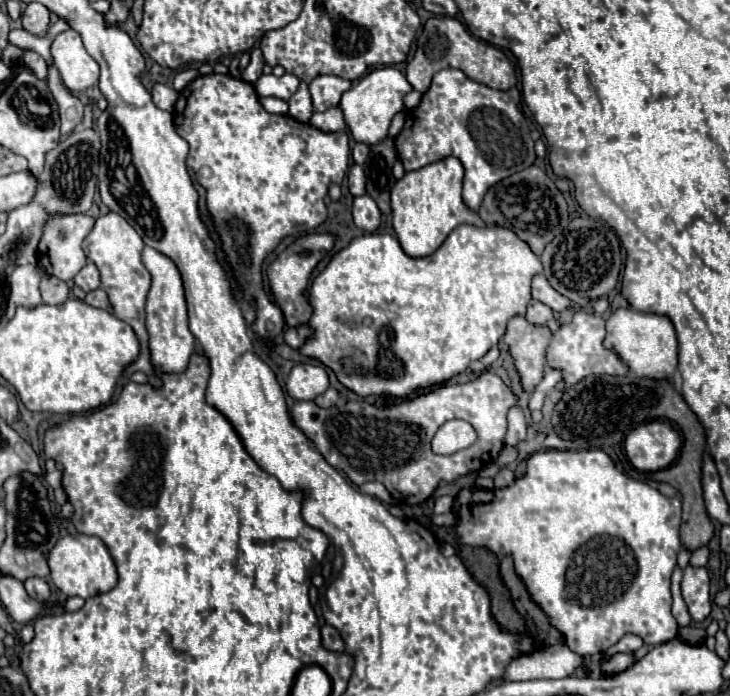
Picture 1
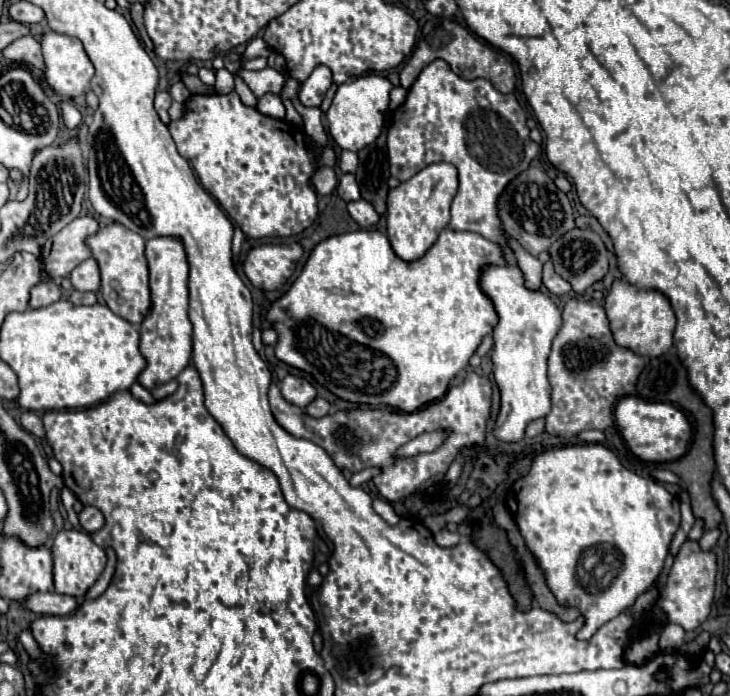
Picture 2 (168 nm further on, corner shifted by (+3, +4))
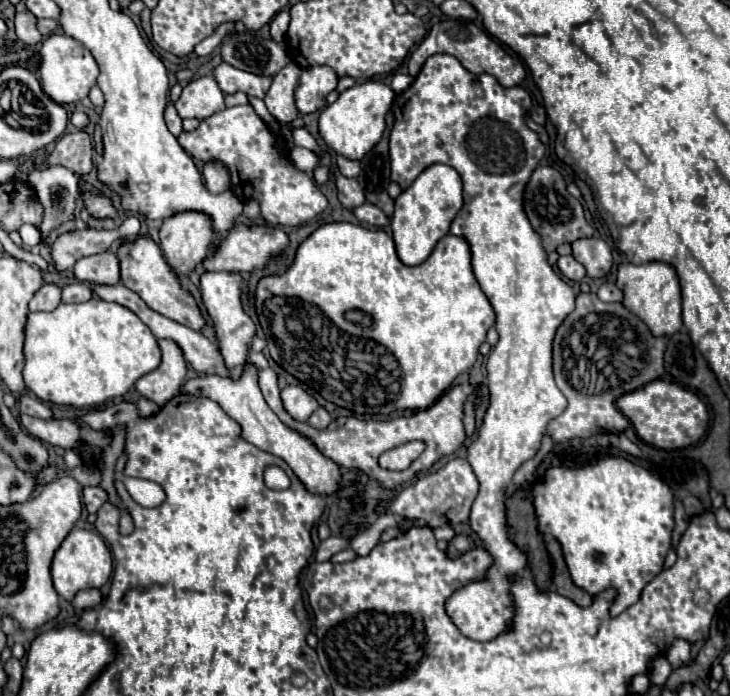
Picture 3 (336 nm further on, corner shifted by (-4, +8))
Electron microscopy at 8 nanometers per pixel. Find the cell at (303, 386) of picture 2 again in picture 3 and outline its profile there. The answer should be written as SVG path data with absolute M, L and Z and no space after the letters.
M286 386L280 392L280 398L282 398L286 412L298 422L306 422L310 414L318 408L318 402L308 392L304 392L300 386Z

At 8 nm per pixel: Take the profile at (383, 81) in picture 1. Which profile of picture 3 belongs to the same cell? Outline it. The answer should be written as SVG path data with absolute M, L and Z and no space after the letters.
M374 80L354 84L352 88L344 90L334 104L328 104L322 110L320 120L318 120L318 132L322 140L326 142L326 146L348 160L362 160L364 154L370 152L378 144L384 132L384 116L394 96L396 94L392 92L390 86L382 82L374 82Z

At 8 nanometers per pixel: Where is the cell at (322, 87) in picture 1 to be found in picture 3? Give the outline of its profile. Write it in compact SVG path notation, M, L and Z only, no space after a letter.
M330 66L304 68L294 92L294 104L300 114L310 114L326 106L326 96L336 88L338 76Z

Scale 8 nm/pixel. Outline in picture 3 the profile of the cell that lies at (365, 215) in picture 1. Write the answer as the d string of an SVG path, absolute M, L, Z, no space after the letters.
M362 204L360 208L354 210L354 216L356 216L360 222L372 224L372 226L380 226L380 228L390 224L390 220L386 218L386 214L384 214L380 208L372 206L372 204Z

